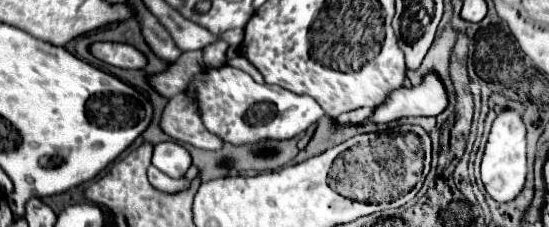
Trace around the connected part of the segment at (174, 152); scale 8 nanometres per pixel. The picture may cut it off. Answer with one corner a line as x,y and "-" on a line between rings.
165,141
155,145
153,149
153,165
167,173
169,177
183,177
191,165
191,155
189,151
173,141

